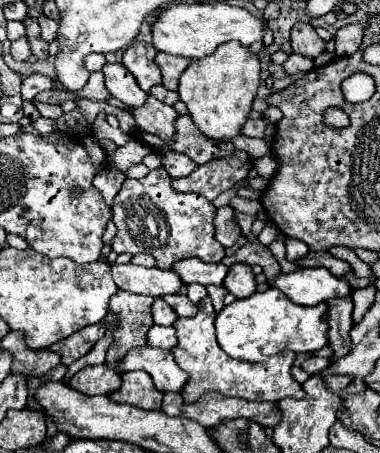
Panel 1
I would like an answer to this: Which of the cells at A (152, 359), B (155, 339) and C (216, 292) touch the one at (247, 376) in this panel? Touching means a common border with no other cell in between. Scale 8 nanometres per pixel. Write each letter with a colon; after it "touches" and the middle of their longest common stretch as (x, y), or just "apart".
A: touches (181, 369)
B: touches (176, 337)
C: touches (211, 303)

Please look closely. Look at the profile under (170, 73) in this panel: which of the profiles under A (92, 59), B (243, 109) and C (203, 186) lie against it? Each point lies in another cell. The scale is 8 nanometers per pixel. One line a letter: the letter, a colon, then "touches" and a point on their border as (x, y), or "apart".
A: apart
B: touches (181, 74)
C: apart

